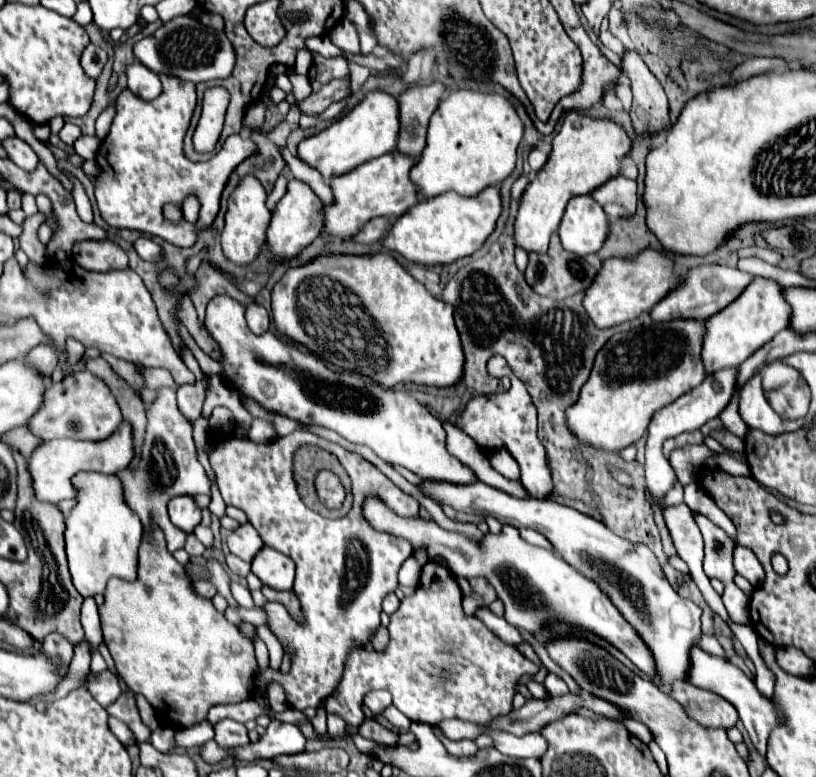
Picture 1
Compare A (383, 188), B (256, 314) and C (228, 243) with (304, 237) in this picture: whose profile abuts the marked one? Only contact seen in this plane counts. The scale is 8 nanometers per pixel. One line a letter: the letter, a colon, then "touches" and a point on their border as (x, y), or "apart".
A: touches (323, 219)
B: apart
C: touches (267, 228)

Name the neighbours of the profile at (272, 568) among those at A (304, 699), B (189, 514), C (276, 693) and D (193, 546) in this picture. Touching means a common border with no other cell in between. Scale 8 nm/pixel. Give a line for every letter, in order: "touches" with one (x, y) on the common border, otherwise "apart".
A: touches (287, 556)
B: apart
C: apart
D: apart

